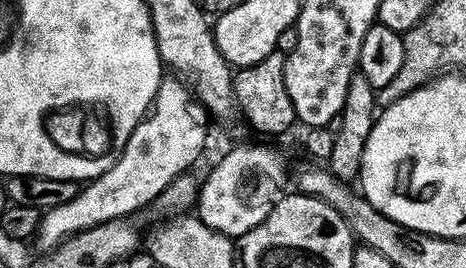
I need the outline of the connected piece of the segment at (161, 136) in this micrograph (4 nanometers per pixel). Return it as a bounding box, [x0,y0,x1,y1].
[35,75,207,252]

